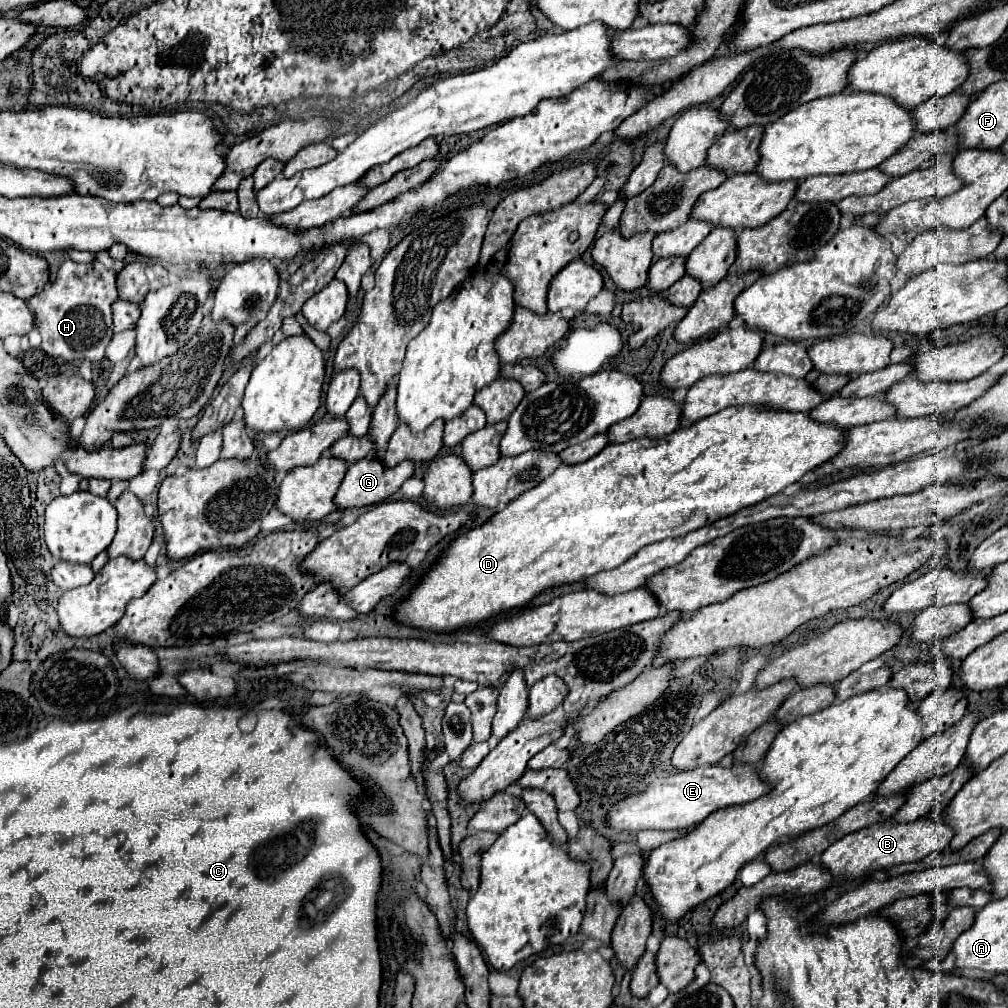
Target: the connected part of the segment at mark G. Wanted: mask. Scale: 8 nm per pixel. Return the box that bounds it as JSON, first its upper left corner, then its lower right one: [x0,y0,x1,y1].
[335,457,413,509]

